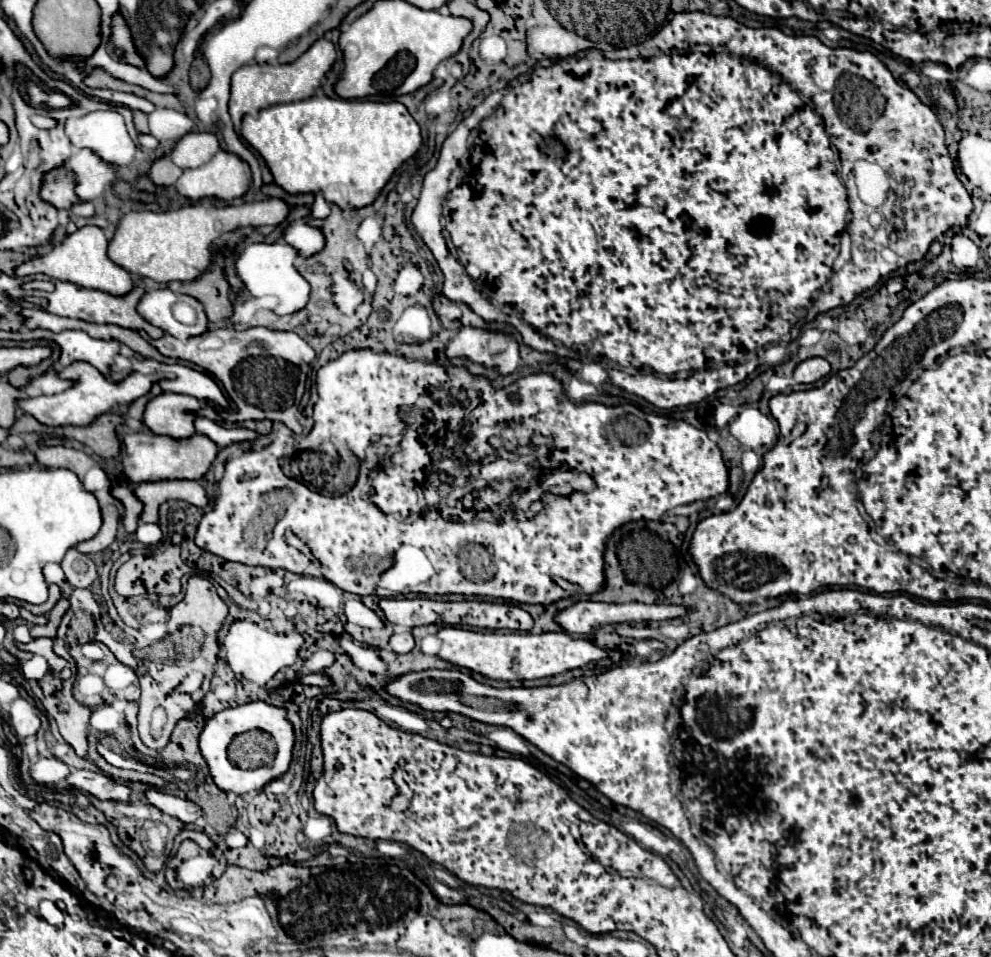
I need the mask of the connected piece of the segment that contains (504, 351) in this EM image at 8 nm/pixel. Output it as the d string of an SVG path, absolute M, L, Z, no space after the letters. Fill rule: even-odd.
M464 327L446 347L446 357L468 357L472 363L496 369L500 375L510 375L520 365L518 343L502 333Z

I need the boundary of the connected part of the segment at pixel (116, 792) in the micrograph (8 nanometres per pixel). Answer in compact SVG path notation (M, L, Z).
M74 769L66 783L74 789L86 791L94 795L96 799L110 799L110 801L130 801L130 789L126 785L116 783L112 777L106 777L102 773L86 771L86 769Z

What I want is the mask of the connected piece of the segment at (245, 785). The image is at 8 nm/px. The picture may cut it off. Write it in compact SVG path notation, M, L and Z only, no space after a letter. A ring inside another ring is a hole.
M254 701L254 703L234 707L234 709L220 711L206 723L204 731L200 733L200 753L208 763L208 769L210 769L210 775L214 779L214 783L224 793L236 793L236 795L246 795L250 791L258 791L266 783L270 783L272 779L284 775L288 771L288 767L290 767L292 745L294 745L294 731L292 731L292 725L286 721L286 711L282 707L274 707L274 705L268 705L264 701ZM252 729L262 729L262 731L266 731L268 735L274 737L276 757L274 757L274 761L268 761L266 765L260 765L258 769L242 771L242 769L230 765L230 761L226 757L226 747L230 745L234 735L246 733L246 731L252 731Z

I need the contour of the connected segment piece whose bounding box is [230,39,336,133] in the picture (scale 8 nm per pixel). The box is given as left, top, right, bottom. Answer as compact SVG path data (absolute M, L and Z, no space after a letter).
M318 39L304 55L300 55L294 63L288 65L244 65L232 75L232 95L230 95L230 115L234 121L234 129L240 133L240 119L246 113L258 113L260 109L278 105L278 103L292 103L302 101L314 95L320 87L322 77L330 71L336 61L336 49L332 41Z

